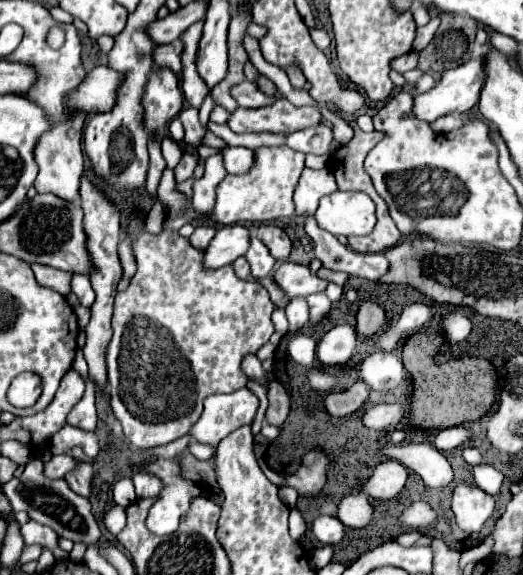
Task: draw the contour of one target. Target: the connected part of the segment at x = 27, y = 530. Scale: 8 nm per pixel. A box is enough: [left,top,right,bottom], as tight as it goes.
[19,520,63,554]

